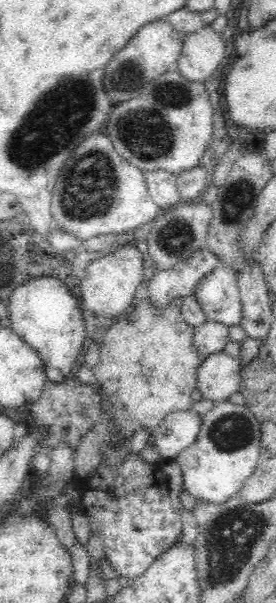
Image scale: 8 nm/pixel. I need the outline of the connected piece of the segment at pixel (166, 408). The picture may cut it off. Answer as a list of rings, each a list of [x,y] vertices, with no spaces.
[[[141,299],[132,313],[106,328],[99,363],[93,368],[93,374],[112,402],[116,424],[125,439],[130,440],[140,429],[153,432],[169,413],[191,407],[192,393],[197,389],[196,371],[204,357],[194,346],[195,327],[182,320],[180,309],[172,302],[165,306],[154,306],[150,300]]]

